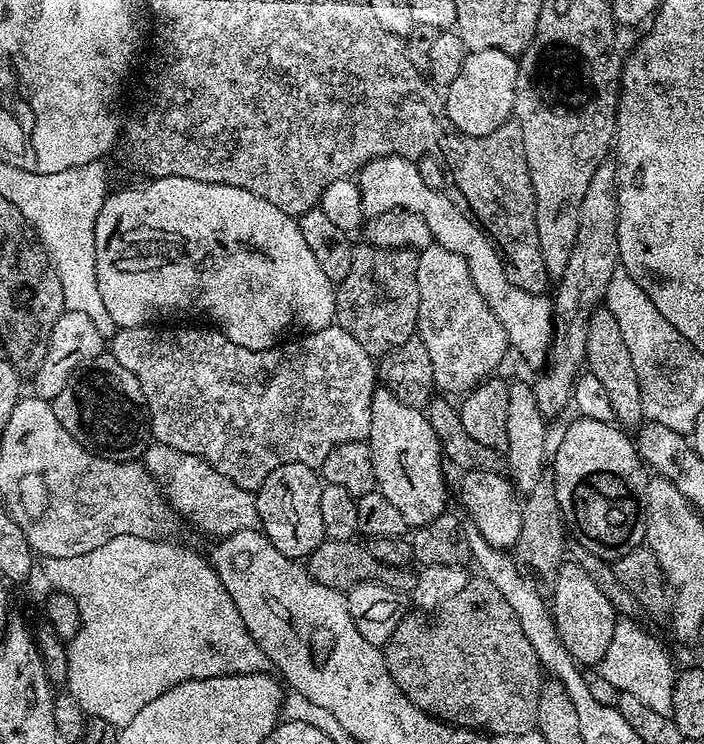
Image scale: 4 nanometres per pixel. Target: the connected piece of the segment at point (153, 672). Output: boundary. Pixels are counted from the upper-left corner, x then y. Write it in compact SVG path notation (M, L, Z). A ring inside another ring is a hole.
M119 536L110 538L106 546L98 546L98 550L90 550L90 554L78 554L78 558L50 558L43 557L44 576L52 583L51 587L57 592L65 592L74 598L80 615L80 629L74 634L72 640L67 641L68 650L68 678L66 690L75 698L76 704L82 706L82 710L89 716L98 720L105 720L110 726L123 726L142 710L142 706L154 702L158 694L166 694L174 686L178 686L187 680L201 680L202 678L214 678L215 676L237 676L238 674L250 674L251 672L268 672L270 665L266 654L250 638L242 618L238 614L238 606L226 594L218 574L212 568L211 563L206 562L196 552L188 548L175 548L168 540L147 540L138 536Z

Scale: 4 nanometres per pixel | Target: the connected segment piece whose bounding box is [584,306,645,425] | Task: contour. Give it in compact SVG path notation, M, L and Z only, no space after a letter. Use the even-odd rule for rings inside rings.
M607 306L597 307L588 317L584 364L586 371L594 374L594 378L598 378L606 398L610 398L613 417L621 425L636 423L639 425L645 419L645 414L642 394L638 390L638 374L634 374L634 362L630 358L630 350L626 347L626 342L622 342L622 330L618 330L618 322L615 321L614 314L610 314Z

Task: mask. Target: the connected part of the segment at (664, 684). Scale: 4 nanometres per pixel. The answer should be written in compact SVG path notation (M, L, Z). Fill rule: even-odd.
M636 618L617 619L614 626L614 638L610 638L610 646L598 666L606 682L614 686L617 693L634 694L634 698L646 702L658 714L671 716L674 706L674 682L678 671L672 665L664 644L652 632L647 632Z

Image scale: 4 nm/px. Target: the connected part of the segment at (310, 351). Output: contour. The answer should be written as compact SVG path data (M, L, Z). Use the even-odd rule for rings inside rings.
M145 326L142 328L122 328L110 340L110 355L117 360L134 378L138 378L138 386L142 386L144 404L148 407L148 418L152 421L152 440L157 445L174 450L182 450L191 456L201 456L207 464L214 466L218 474L230 478L247 492L255 493L262 486L262 482L270 474L270 470L278 470L286 462L302 462L306 466L319 469L326 462L326 454L334 450L342 442L355 440L367 441L370 434L370 402L374 398L378 387L378 364L369 352L362 350L362 346L355 338L346 334L338 326L329 326L301 335L299 338L281 342L274 348L266 350L246 350L246 346L238 346L230 342L212 326L204 328L160 328L164 326Z

